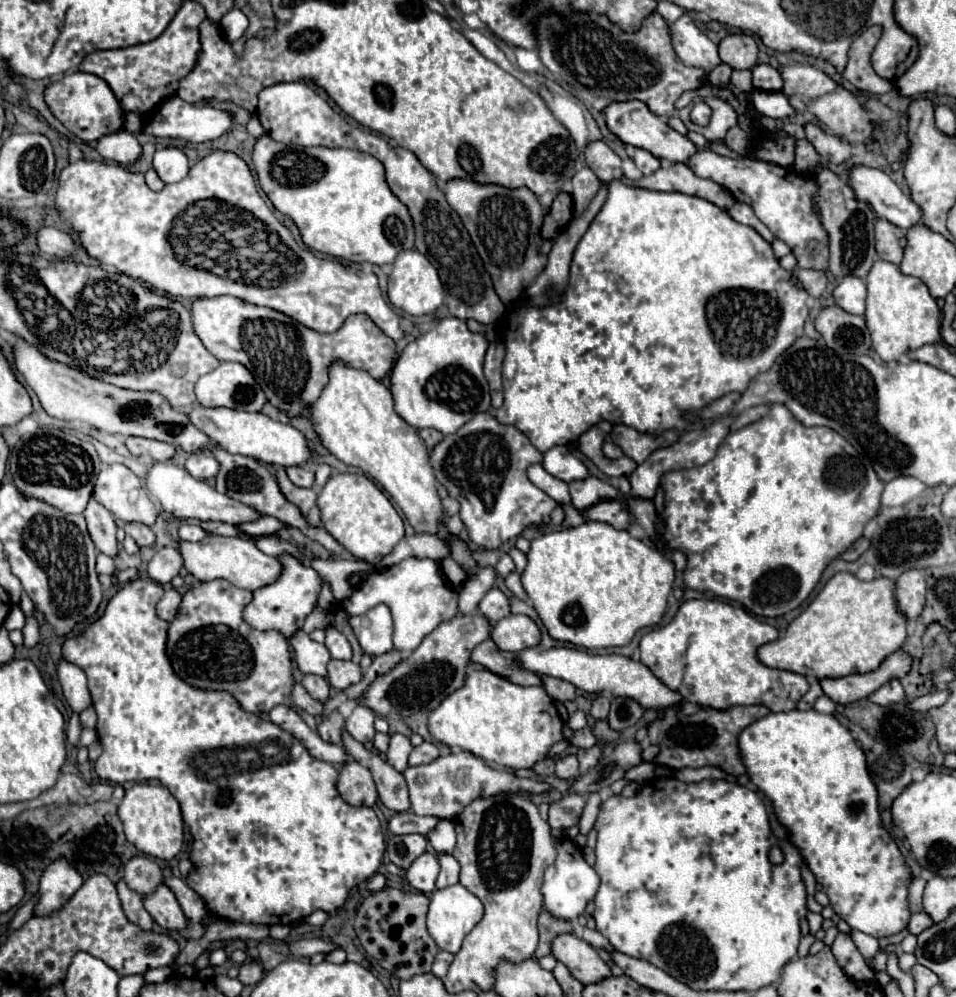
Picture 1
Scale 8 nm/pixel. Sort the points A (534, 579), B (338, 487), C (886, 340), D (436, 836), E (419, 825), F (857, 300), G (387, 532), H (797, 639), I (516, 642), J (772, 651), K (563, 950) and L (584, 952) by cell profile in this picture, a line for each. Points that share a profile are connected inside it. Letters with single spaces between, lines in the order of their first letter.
A
B G
C
D
E
F
H J
I
K L

